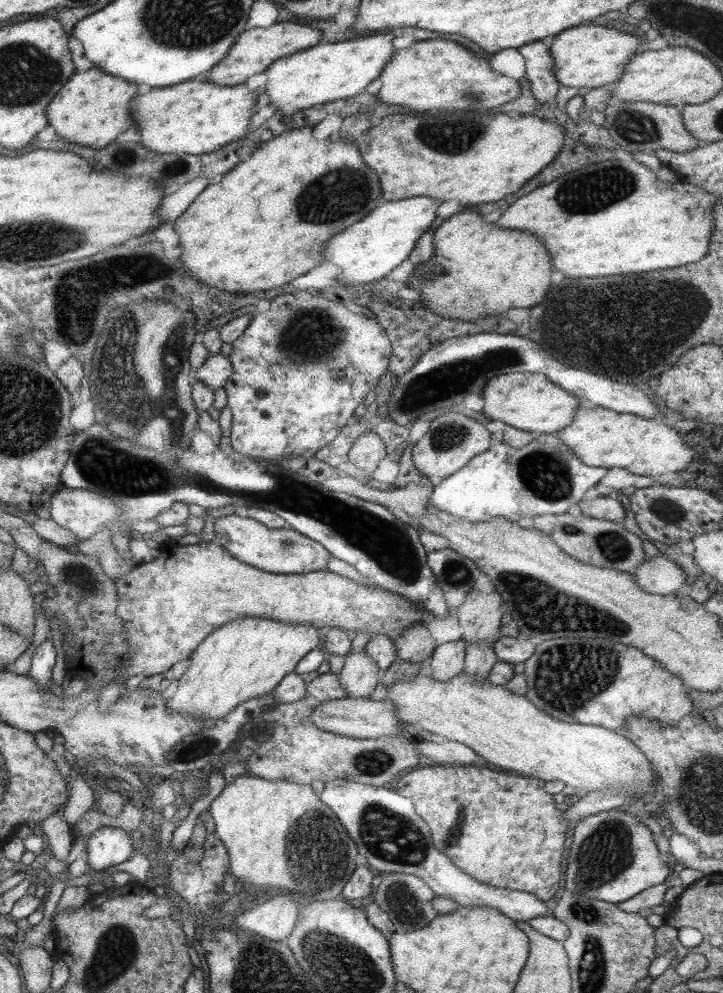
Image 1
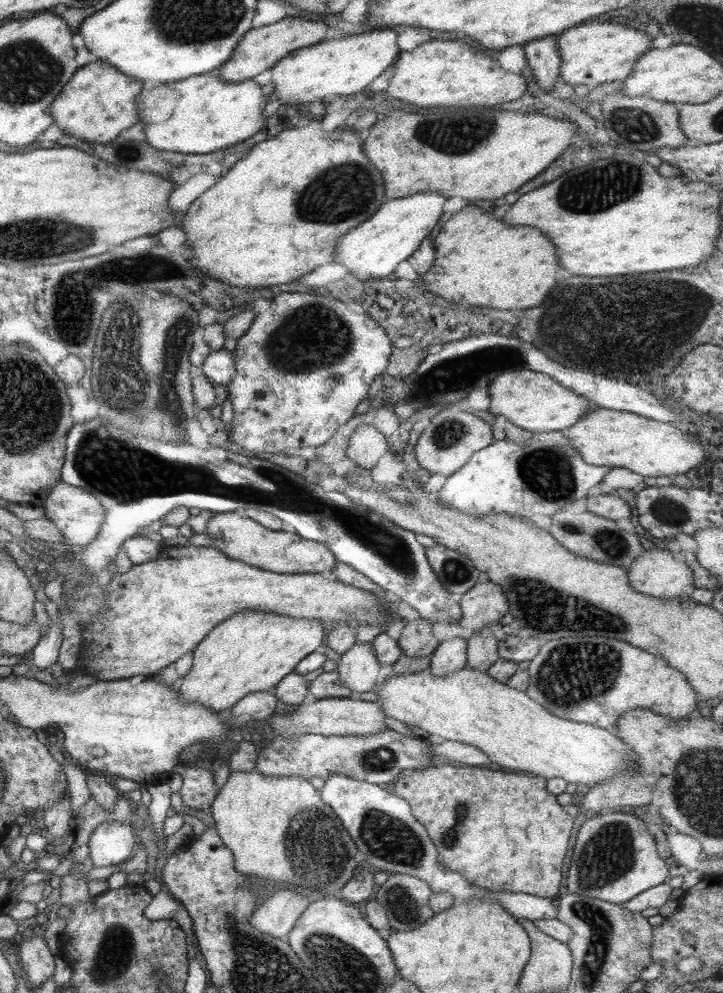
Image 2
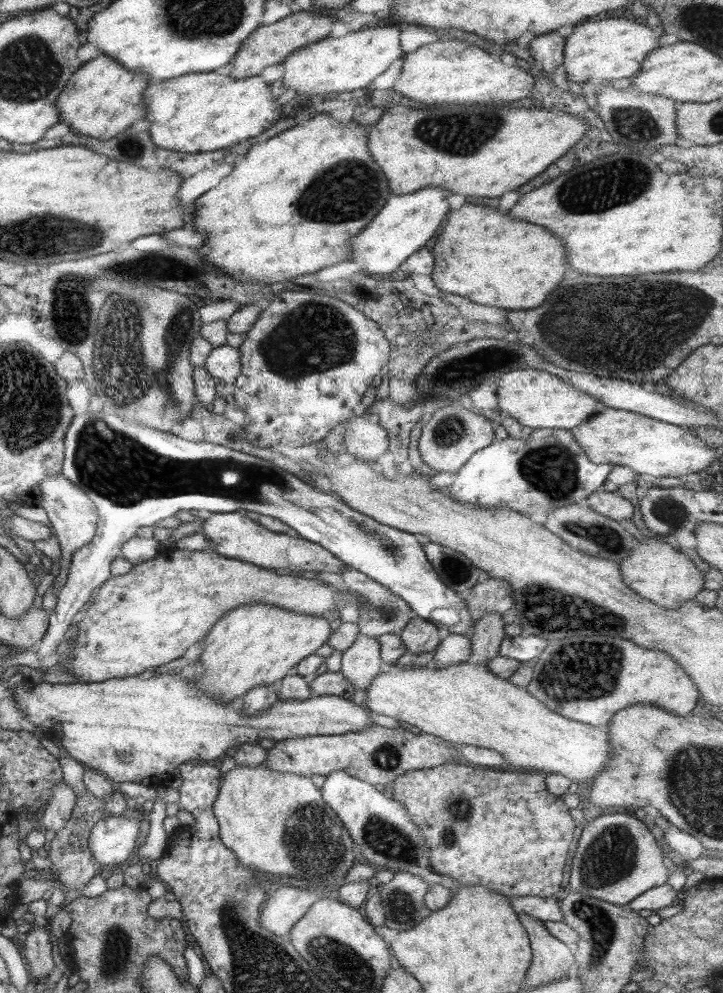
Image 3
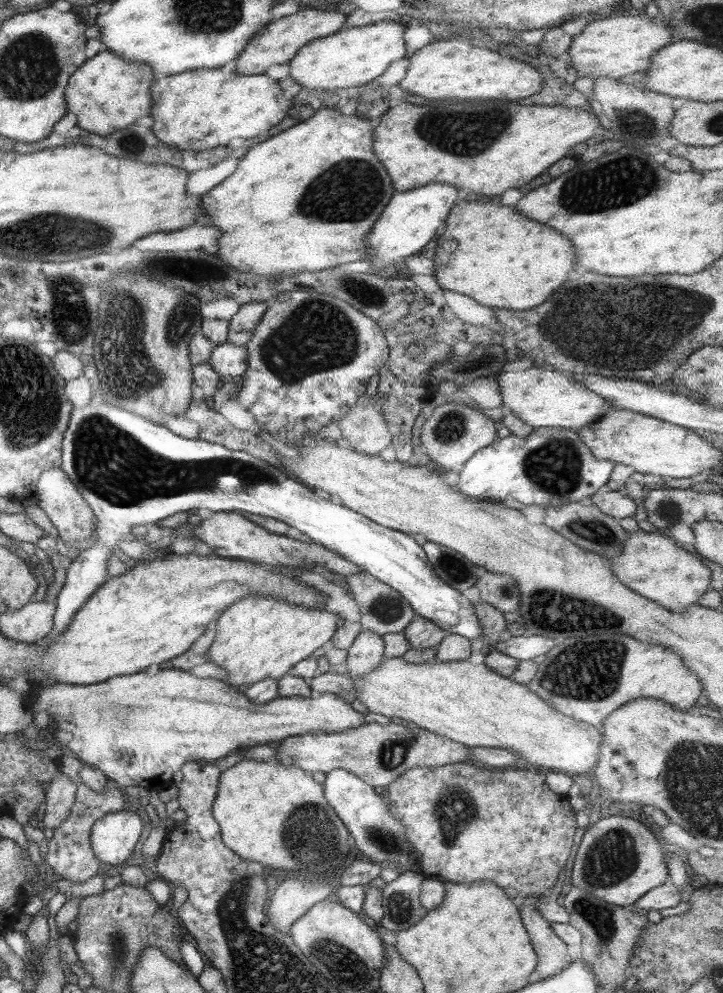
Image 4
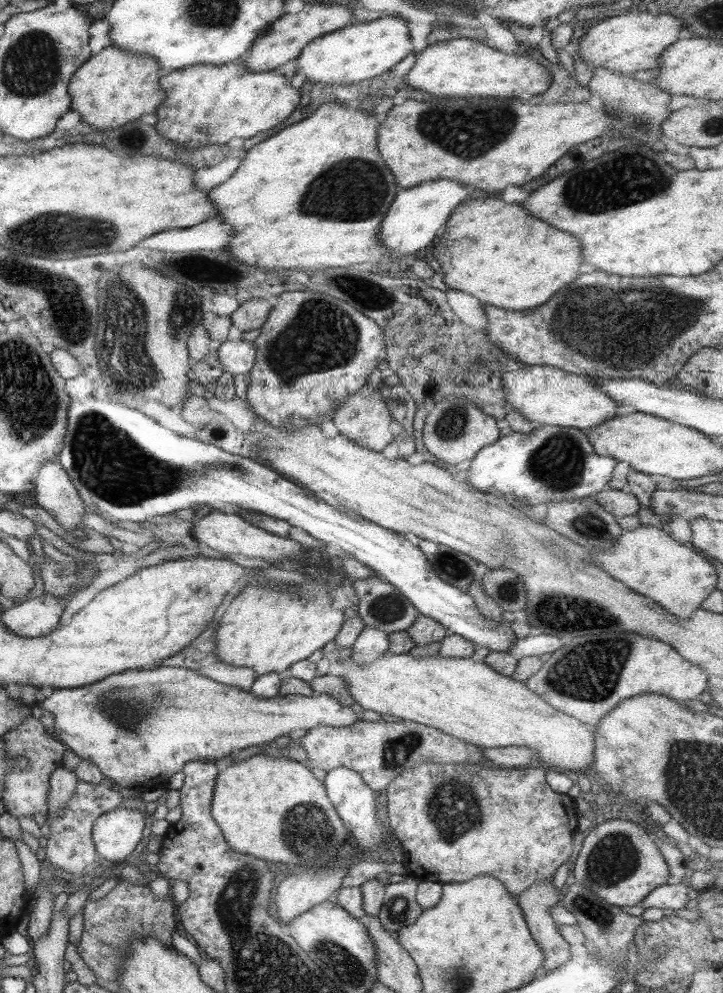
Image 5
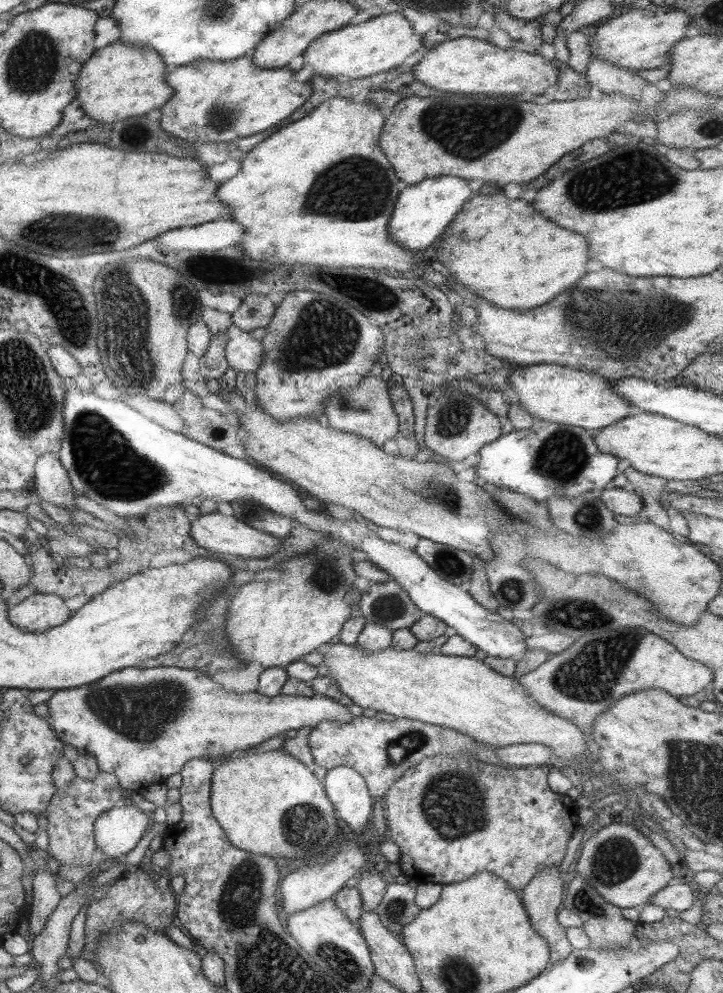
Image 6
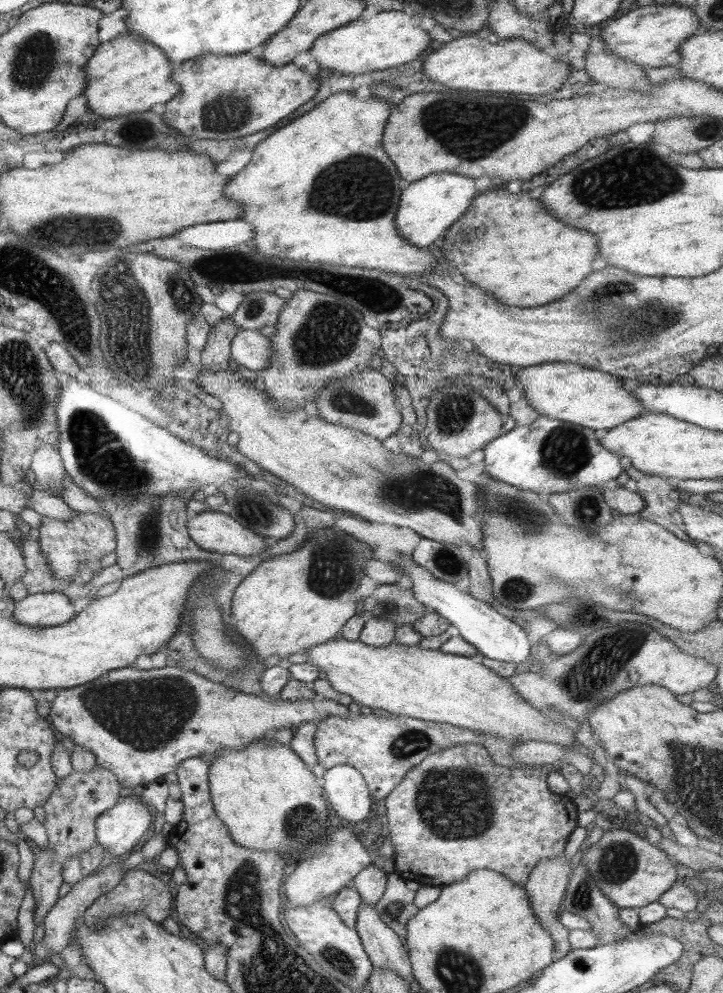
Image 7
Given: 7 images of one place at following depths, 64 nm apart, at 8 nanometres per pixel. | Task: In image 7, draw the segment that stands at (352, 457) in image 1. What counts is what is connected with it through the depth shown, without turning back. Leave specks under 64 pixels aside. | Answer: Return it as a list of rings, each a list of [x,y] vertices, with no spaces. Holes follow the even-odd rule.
[[[369,367],[363,369],[363,372],[332,380],[329,385],[319,390],[313,403],[310,409],[329,424],[339,424],[345,428],[361,431],[381,443],[392,434],[396,434],[400,427],[401,415],[395,408],[392,384]]]

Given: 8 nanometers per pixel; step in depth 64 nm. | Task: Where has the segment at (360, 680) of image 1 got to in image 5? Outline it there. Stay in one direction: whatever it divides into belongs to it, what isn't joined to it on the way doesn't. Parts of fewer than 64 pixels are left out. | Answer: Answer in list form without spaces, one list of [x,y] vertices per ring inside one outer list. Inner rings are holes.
[[[364,626],[350,647],[350,660],[358,664],[367,664],[383,654],[389,646],[387,635],[388,633],[382,630]]]

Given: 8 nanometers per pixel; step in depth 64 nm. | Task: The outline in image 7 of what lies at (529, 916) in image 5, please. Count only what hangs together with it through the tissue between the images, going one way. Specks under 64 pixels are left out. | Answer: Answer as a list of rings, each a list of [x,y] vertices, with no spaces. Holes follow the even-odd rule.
[[[552,856],[547,860],[539,860],[539,864],[529,873],[527,881],[522,889],[526,892],[531,912],[542,926],[542,929],[551,935],[553,951],[559,956],[567,955],[571,948],[568,942],[568,930],[558,921],[558,913],[561,910],[562,898],[570,876],[570,862],[563,856]]]

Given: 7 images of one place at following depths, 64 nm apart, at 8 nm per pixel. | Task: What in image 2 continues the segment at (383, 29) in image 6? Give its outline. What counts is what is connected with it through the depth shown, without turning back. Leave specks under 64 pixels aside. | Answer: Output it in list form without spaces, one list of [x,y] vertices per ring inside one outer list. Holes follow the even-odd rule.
[[[391,28],[369,30],[363,33],[341,37],[340,39],[327,38],[309,47],[299,48],[287,57],[278,60],[270,67],[270,83],[272,92],[280,104],[305,104],[315,102],[330,96],[349,96],[360,93],[376,76],[390,68],[399,54],[396,47],[396,34]]]

